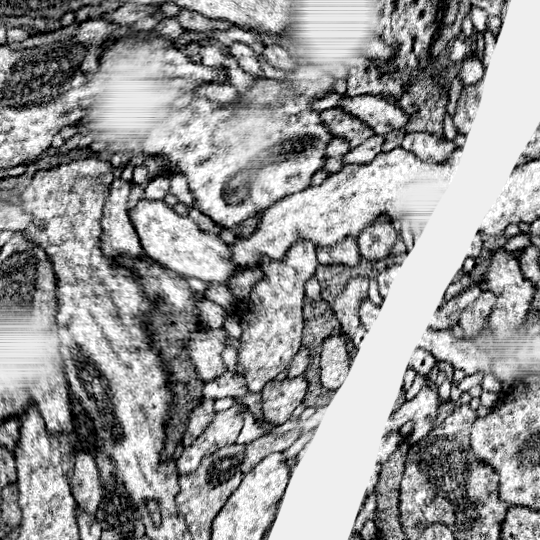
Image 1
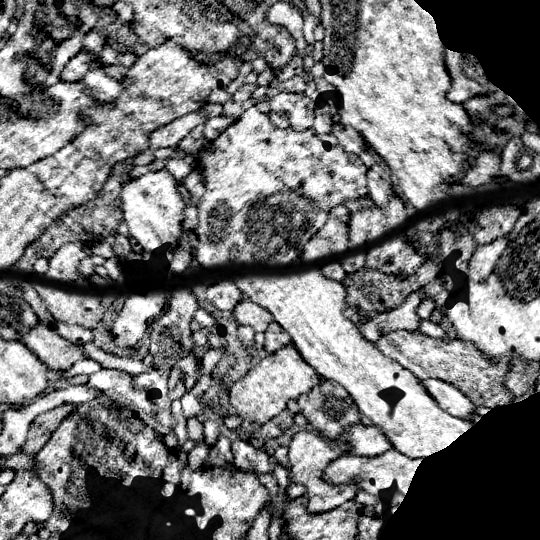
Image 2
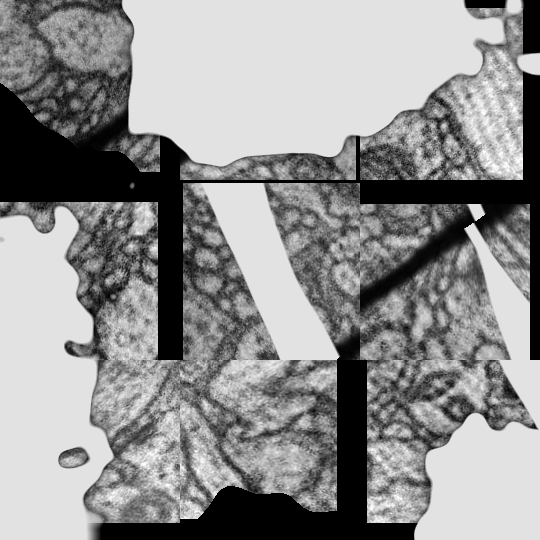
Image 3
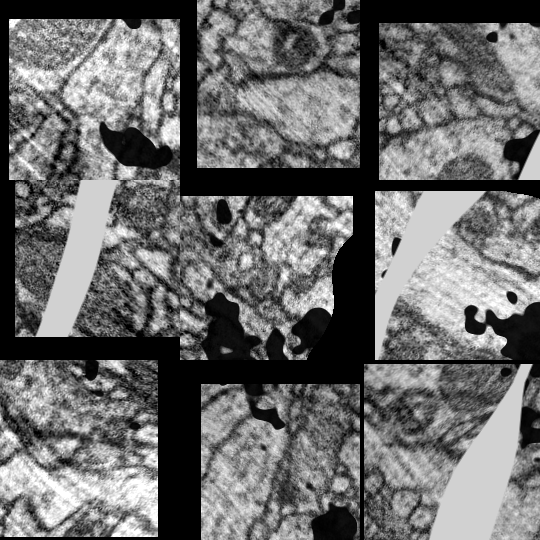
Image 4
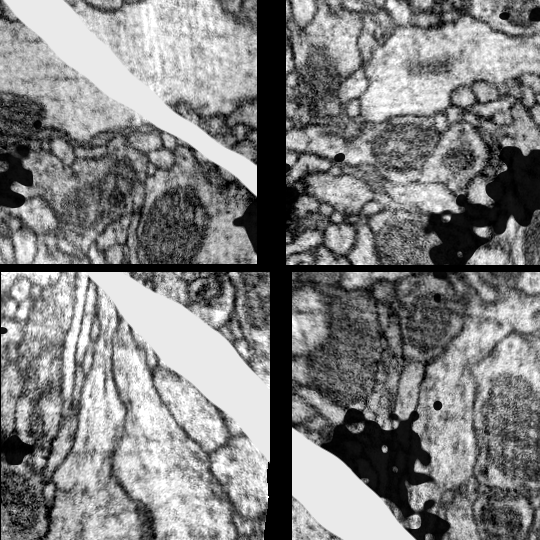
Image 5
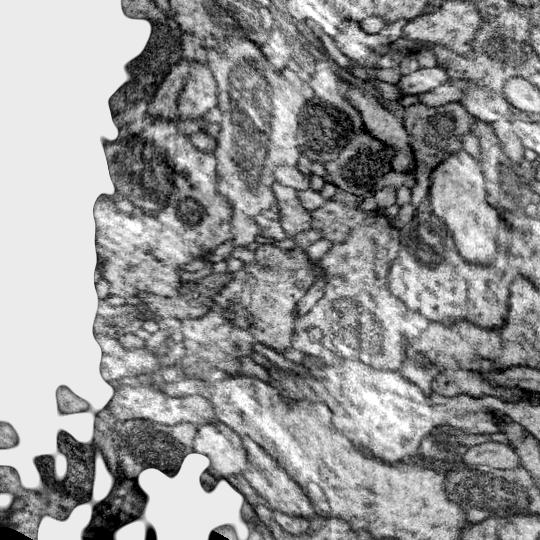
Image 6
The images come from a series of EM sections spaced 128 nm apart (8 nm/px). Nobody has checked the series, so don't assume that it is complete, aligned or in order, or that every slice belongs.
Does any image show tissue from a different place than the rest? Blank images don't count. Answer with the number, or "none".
none

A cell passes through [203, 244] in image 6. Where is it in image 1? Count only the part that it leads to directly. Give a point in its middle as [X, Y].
[260, 151]

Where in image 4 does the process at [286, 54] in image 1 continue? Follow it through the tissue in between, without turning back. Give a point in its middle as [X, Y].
[493, 109]

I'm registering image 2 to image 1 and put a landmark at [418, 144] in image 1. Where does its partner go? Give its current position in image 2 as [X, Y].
[332, 281]

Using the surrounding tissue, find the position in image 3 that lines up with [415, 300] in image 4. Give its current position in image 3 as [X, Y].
[482, 152]

